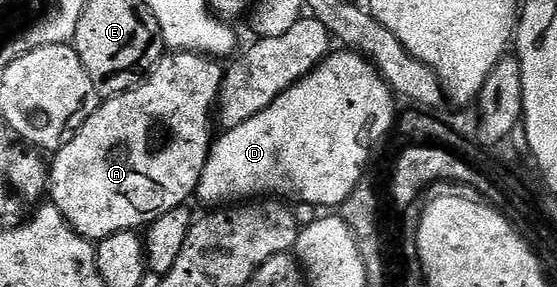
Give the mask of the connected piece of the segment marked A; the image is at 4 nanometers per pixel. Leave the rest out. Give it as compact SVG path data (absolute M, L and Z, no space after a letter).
M169 51L160 57L158 63L153 64L150 71L141 79L140 83L127 92L121 92L118 96L105 99L97 108L94 115L88 117L79 128L75 129L74 135L65 148L55 153L53 162L50 164L50 200L73 230L79 236L85 236L87 240L99 242L105 240L115 232L130 232L143 229L145 226L158 219L162 214L179 208L193 199L198 182L202 178L202 170L208 161L208 149L214 143L212 136L212 120L214 124L214 109L218 104L220 95L220 84L224 81L225 69L220 68L221 61L210 56L201 56L198 52L177 52Z

